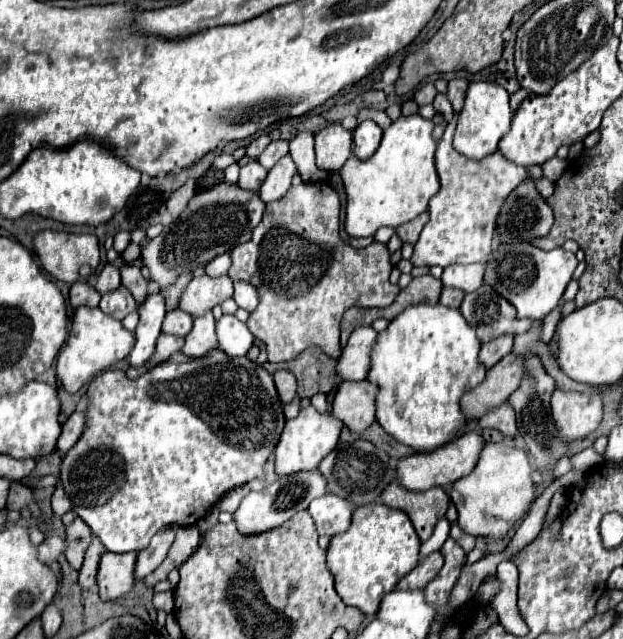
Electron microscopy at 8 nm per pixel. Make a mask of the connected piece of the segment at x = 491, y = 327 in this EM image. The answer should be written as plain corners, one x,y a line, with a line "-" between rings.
481,285
477,291
467,293
461,303
461,313
467,323
477,329
481,343
487,343
505,333
525,333
533,325
529,319
517,319
515,307
497,295
491,285

